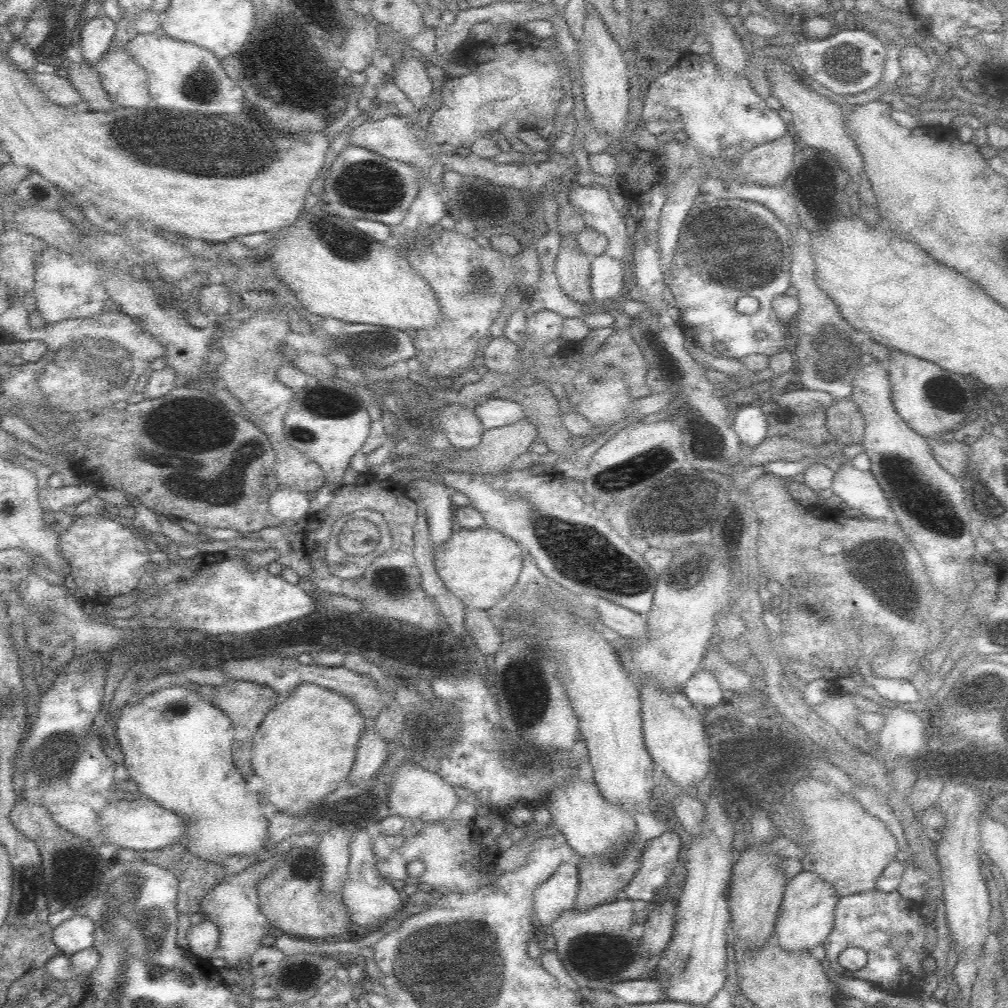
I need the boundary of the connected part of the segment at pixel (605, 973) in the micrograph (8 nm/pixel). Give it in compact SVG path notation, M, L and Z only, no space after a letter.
M622 896L620 900L598 904L590 910L572 908L550 926L548 932L556 936L556 954L580 988L612 990L616 984L626 980L642 980L652 976L660 958L646 958L642 942L632 940L630 926L634 926L634 914L638 914L634 912L634 900Z

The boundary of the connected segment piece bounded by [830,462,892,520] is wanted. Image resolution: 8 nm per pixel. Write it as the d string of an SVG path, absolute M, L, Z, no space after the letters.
M852 462L842 464L842 468L834 474L834 482L830 490L842 498L842 502L850 508L862 512L870 520L890 520L892 508L884 488L880 488L874 474L862 472L852 466Z

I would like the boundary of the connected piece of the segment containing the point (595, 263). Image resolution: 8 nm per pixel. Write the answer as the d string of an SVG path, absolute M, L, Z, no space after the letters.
M596 256L592 258L592 278L590 278L590 286L592 286L592 296L594 306L598 306L600 302L610 300L624 300L624 274L630 268L622 262L616 262L614 258L608 256Z

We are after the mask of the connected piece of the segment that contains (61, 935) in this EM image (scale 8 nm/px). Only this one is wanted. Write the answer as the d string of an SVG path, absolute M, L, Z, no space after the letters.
M74 912L74 916L70 920L62 922L58 928L54 928L52 942L60 948L60 954L72 956L86 948L92 948L94 934L96 934L94 922L86 914Z

